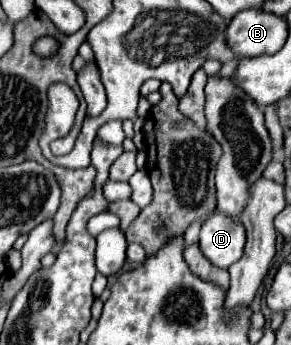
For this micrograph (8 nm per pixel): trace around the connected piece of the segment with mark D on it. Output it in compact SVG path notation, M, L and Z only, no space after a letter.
M219 212L203 224L199 246L201 246L201 252L215 266L229 268L243 256L245 240L247 236L245 236L243 224L237 218Z

